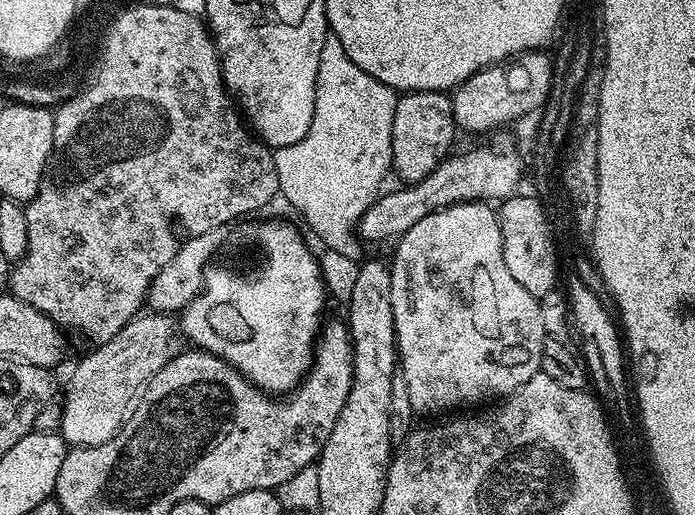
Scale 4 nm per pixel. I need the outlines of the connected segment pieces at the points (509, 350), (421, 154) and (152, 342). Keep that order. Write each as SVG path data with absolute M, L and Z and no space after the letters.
M473 202L470 204L452 204L437 212L426 214L405 236L399 237L395 245L396 253L390 256L392 270L392 285L390 286L390 302L394 306L394 326L396 327L396 351L398 353L398 368L406 378L406 394L410 394L410 406L417 417L436 416L439 412L452 414L455 408L464 408L467 404L480 406L483 400L499 401L518 391L534 374L540 371L542 362L542 346L546 335L542 324L542 310L537 297L526 290L514 279L514 274L506 270L506 258L502 254L502 230L500 229L500 217L497 209L488 202Z
M422 90L406 92L397 99L394 106L394 130L392 131L392 168L401 176L401 181L415 182L425 180L453 151L452 143L456 140L458 129L454 118L452 97L448 92Z
M149 311L147 313L148 316L144 315L137 315L136 319L127 324L125 328L118 330L118 334L114 334L114 338L110 338L105 344L95 345L91 349L93 352L89 356L84 356L77 362L76 369L73 370L72 377L68 380L68 389L65 390L64 397L62 397L64 409L62 410L62 426L59 433L63 436L65 445L89 448L90 446L98 446L102 442L110 442L116 436L117 432L120 431L121 426L128 419L134 405L137 403L138 397L148 387L150 381L156 377L158 370L162 370L162 366L166 366L166 362L170 362L175 356L180 355L182 351L182 345L180 345L180 340L182 344L182 329L179 323L168 314Z

